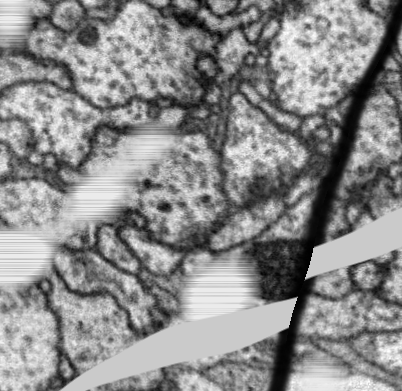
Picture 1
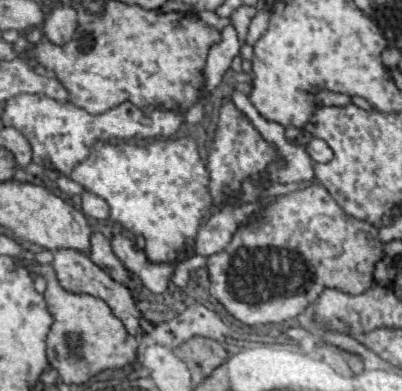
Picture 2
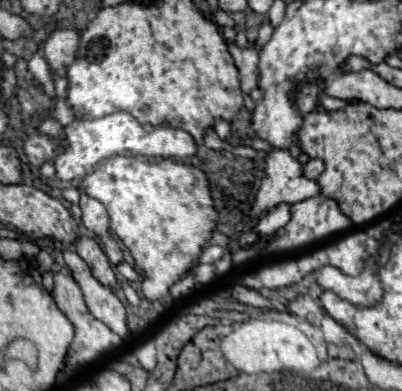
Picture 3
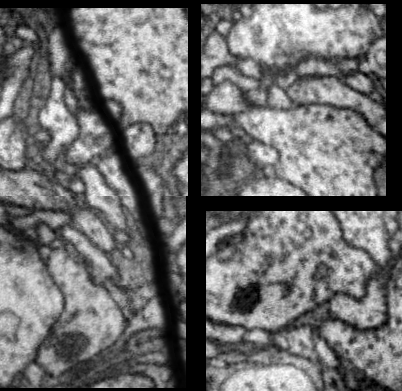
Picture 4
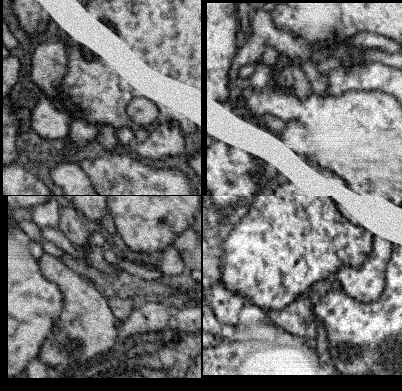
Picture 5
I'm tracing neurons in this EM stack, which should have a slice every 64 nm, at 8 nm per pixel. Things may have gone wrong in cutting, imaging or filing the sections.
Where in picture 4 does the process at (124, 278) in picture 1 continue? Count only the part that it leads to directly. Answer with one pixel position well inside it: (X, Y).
(103, 273)

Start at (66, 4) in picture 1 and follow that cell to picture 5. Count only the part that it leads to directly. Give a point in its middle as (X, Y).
(49, 57)

